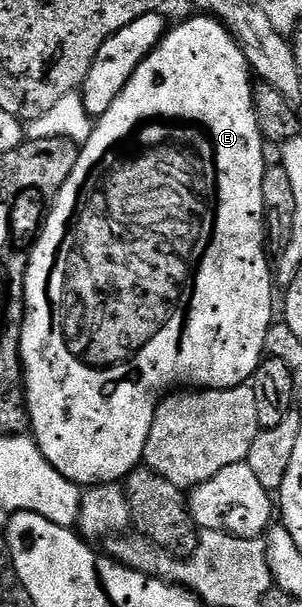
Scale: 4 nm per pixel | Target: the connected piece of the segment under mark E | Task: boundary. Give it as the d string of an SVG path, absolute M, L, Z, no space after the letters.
M196 16L200 18L188 18L180 22L176 27L169 29L163 40L155 46L138 64L132 79L122 88L118 100L110 104L110 108L101 118L95 119L90 140L86 140L80 146L78 164L74 164L74 172L62 184L62 188L56 197L56 203L52 206L51 212L45 218L39 238L36 239L30 253L27 255L28 270L24 274L24 327L22 328L22 344L20 345L20 358L24 361L24 388L28 395L28 421L30 423L30 434L36 446L46 456L46 460L55 468L59 474L66 476L81 488L94 486L107 486L109 484L120 484L127 479L133 470L137 469L144 461L146 452L146 440L150 440L150 424L154 424L154 416L159 408L162 399L169 392L177 388L199 388L202 390L221 390L222 388L234 388L251 383L254 372L260 366L265 357L264 345L266 344L266 332L274 321L272 315L272 286L274 287L274 270L268 266L269 251L266 249L266 227L264 224L264 201L262 200L262 176L266 169L262 158L262 144L264 137L260 134L256 110L252 106L252 83L254 75L248 69L248 61L242 52L242 48L236 43L235 36L228 31L227 26L219 18L211 16Z

